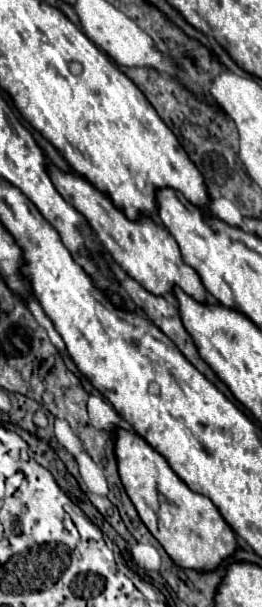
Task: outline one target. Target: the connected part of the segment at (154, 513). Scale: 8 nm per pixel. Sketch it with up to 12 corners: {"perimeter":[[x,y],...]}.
{"perimeter":[[116,430],[126,494],[176,566],[238,550],[210,498],[138,434]]}

